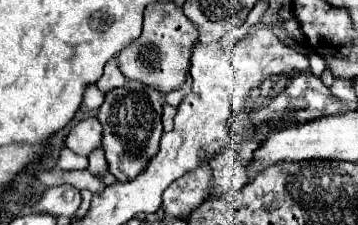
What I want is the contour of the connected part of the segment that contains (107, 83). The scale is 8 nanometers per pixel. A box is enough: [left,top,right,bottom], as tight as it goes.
[96,58,126,92]

